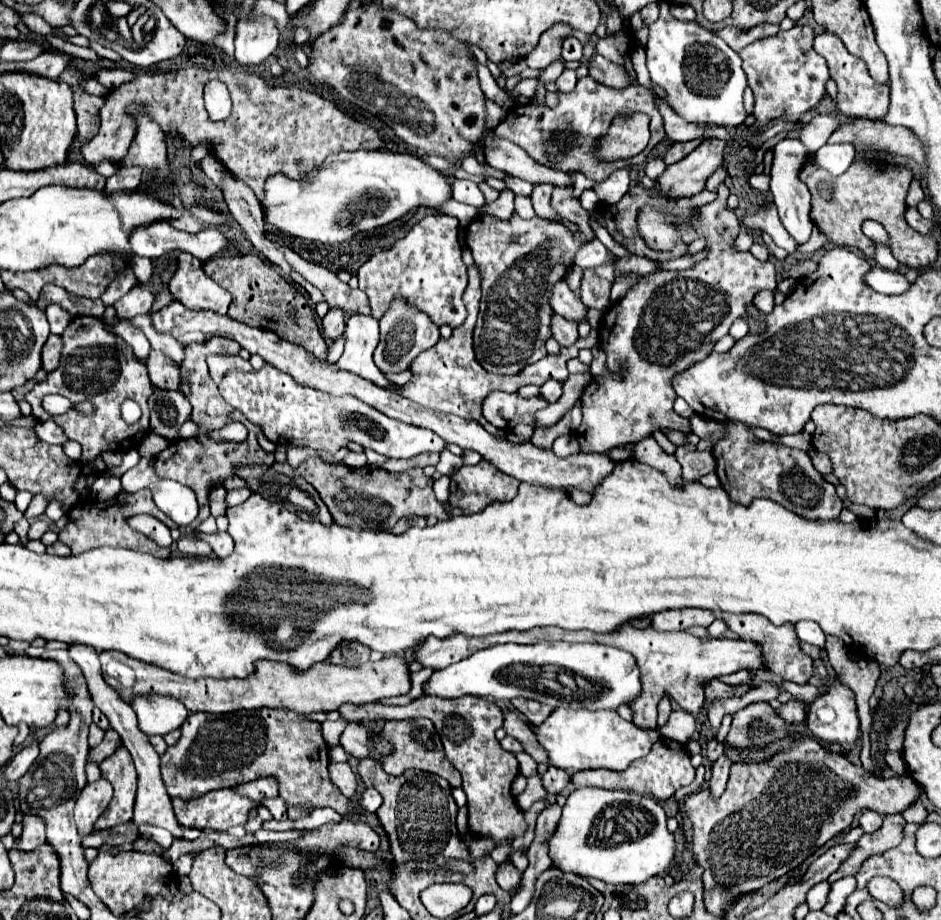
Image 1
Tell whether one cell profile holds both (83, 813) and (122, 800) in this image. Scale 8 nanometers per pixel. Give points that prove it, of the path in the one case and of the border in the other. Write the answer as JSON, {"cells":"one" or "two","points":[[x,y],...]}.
{"cells":"two","points":[[95,829],[97,821],[101,819],[101,815],[109,806],[113,796],[113,786],[108,780],[101,777]]}

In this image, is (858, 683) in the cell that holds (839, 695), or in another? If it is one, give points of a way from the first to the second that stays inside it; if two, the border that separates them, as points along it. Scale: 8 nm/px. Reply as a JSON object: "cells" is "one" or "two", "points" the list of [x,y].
{"cells":"two","points":[[836,678],[846,688],[854,692],[861,736]]}

